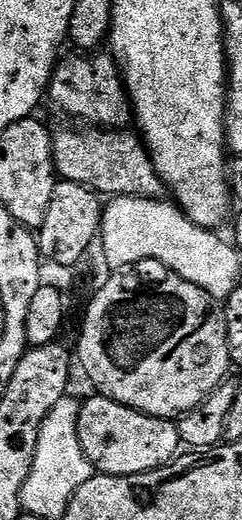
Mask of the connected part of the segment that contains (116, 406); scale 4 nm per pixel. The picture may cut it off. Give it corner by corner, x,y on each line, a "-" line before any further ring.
103,395
84,399
78,417
78,441
101,475
141,475
172,462
181,450
180,428
173,420
155,419

